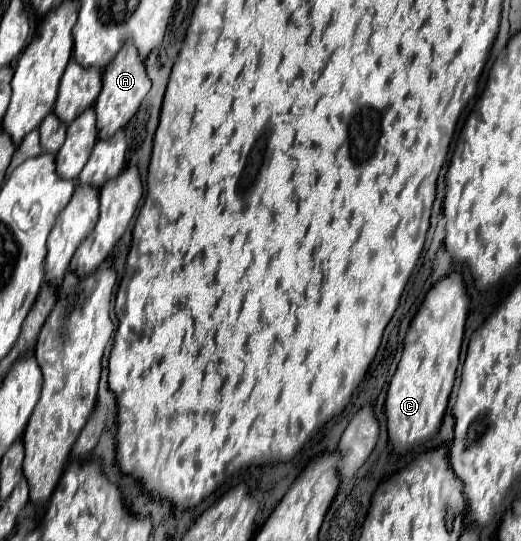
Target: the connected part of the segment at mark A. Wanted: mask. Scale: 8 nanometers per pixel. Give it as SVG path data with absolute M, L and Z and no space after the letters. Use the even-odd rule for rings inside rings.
M128 40L120 52L116 54L116 58L106 66L104 76L102 76L102 92L94 104L94 112L96 112L96 124L100 130L100 138L108 138L114 136L120 128L126 126L126 122L136 114L140 102L144 100L144 96L150 90L150 78L146 74L144 62L140 60L136 46Z

